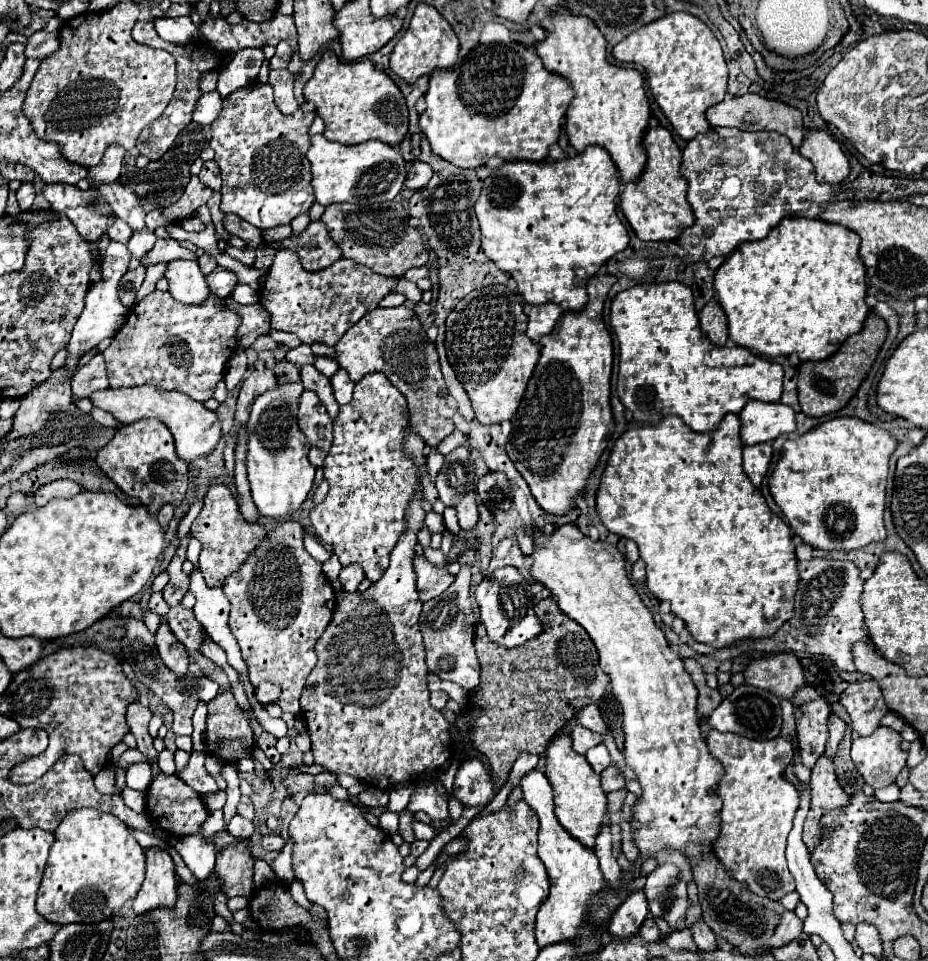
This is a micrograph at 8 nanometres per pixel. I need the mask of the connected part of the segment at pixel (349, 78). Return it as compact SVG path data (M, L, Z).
M326 50L314 76L304 86L304 98L316 106L316 112L326 122L324 136L332 142L362 144L380 140L396 146L408 134L408 106L400 88L386 72L376 70L368 58L340 62L332 50Z

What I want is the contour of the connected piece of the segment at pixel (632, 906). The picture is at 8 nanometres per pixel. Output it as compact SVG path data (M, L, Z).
M636 890L628 894L628 898L612 914L608 932L614 938L628 938L638 932L646 916L648 916L648 900L642 890Z

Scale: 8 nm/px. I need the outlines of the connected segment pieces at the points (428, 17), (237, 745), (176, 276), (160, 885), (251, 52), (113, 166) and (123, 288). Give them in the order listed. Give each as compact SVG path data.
M418 4L412 14L408 30L392 50L390 56L392 72L396 72L408 84L414 84L422 74L430 74L436 68L452 68L456 60L458 60L458 38L448 20L442 18L434 6Z
M220 688L216 698L208 702L208 718L206 718L206 754L218 756L226 764L236 764L240 758L250 756L254 748L254 732L250 726L250 716L244 712L234 700L232 692Z
M172 260L164 274L168 278L168 292L182 304L204 304L210 294L206 278L202 276L198 262Z
M160 848L146 850L146 880L134 898L134 912L144 914L156 908L174 908L178 900L178 880L172 856Z
M242 48L228 56L228 62L224 62L218 78L218 92L222 98L232 94L234 90L250 84L256 80L256 74L262 66L264 54L256 48Z
M110 146L102 158L102 162L88 170L90 190L98 190L96 184L108 184L108 180L116 180L122 170L122 158L126 152L120 146Z
M140 264L136 270L128 270L120 280L120 300L126 308L132 308L136 304L136 292L140 290L140 284L144 280L144 266Z

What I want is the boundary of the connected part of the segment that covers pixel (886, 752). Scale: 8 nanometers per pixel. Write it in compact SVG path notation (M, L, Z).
M880 726L870 736L852 740L852 762L872 788L888 786L906 766L906 752L900 748L900 732Z

